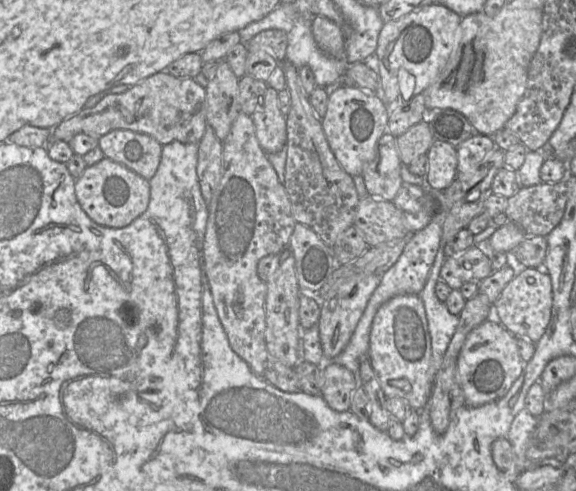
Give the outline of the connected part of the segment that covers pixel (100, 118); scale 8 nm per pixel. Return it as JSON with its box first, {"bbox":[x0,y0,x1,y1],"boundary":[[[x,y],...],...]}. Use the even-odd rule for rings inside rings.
{"bbox":[51,70,206,145],"boundary":[[[163,70],[134,84],[124,93],[107,95],[94,107],[84,107],[58,124],[51,138],[68,143],[79,133],[99,138],[112,130],[125,129],[147,134],[161,145],[175,140],[198,144],[206,125],[206,90],[191,77],[176,77]]]}

